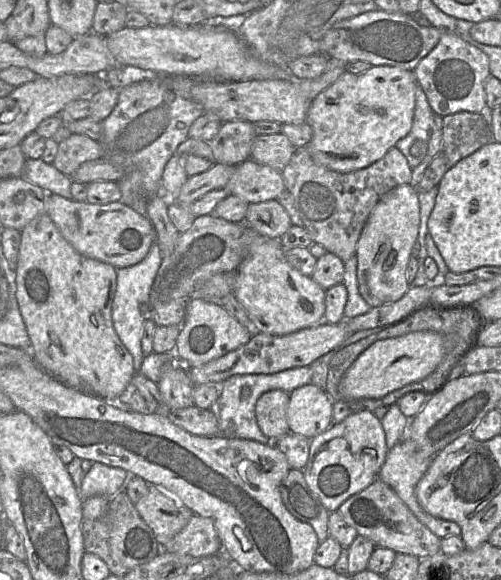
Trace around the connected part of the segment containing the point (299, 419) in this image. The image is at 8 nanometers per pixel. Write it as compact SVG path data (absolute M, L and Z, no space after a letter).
M310 383L289 393L287 422L289 431L312 439L332 425L333 401Z

